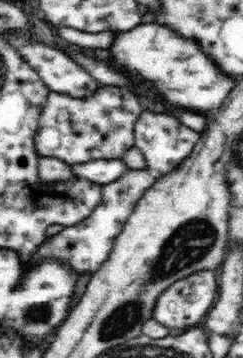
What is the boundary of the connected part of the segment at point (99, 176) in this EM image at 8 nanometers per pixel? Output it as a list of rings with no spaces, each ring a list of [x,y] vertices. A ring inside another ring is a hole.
[[[123,159],[113,160],[91,160],[85,162],[85,164],[73,164],[71,169],[79,175],[79,178],[90,180],[100,185],[106,185],[115,180],[119,180],[127,170],[127,167]]]

